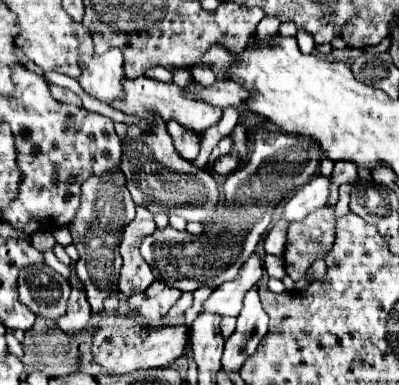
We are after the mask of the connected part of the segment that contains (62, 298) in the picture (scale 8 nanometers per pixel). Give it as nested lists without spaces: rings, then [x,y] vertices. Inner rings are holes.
[[[41,263],[19,271],[17,291],[19,301],[35,315],[59,319],[65,313],[71,287],[59,273]]]

